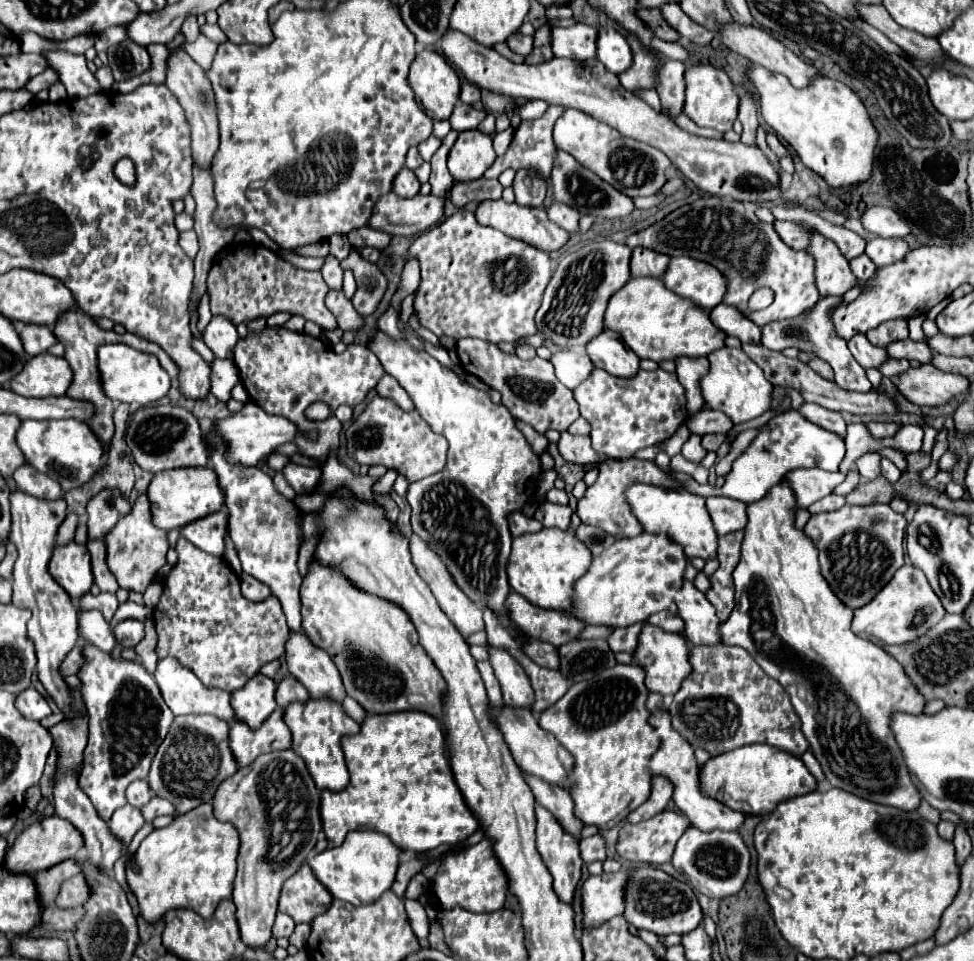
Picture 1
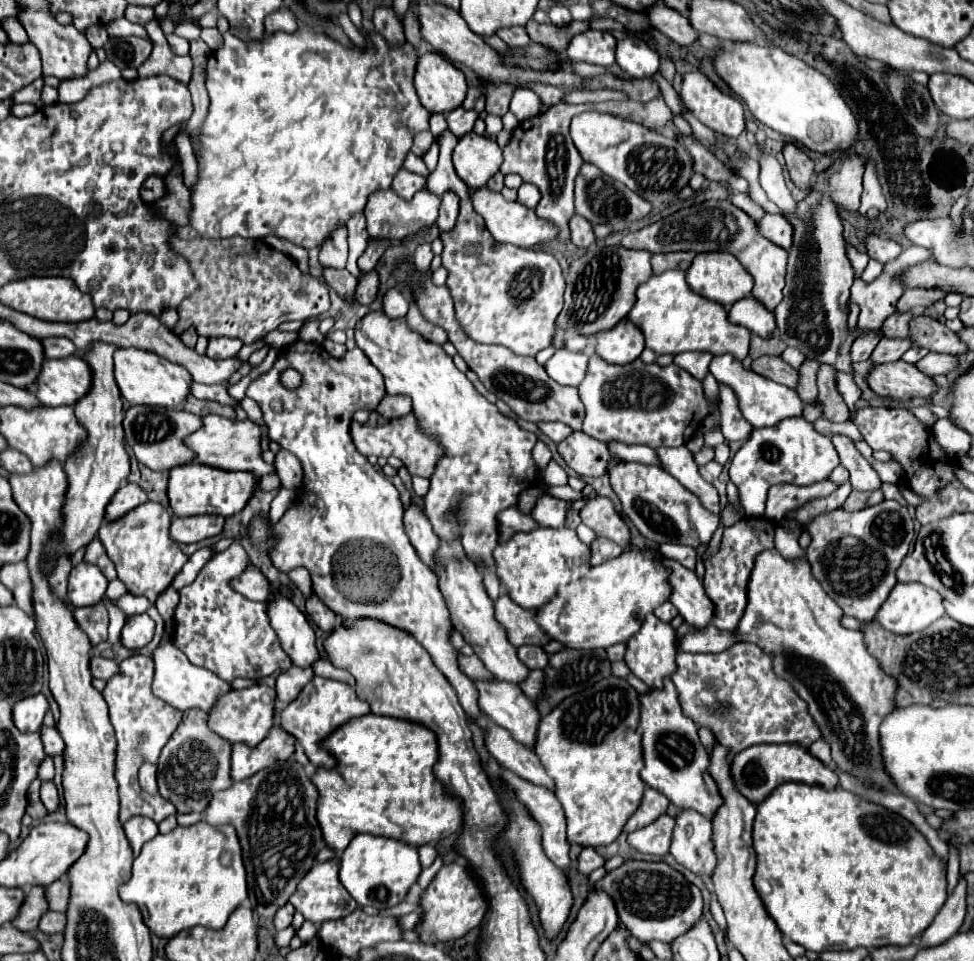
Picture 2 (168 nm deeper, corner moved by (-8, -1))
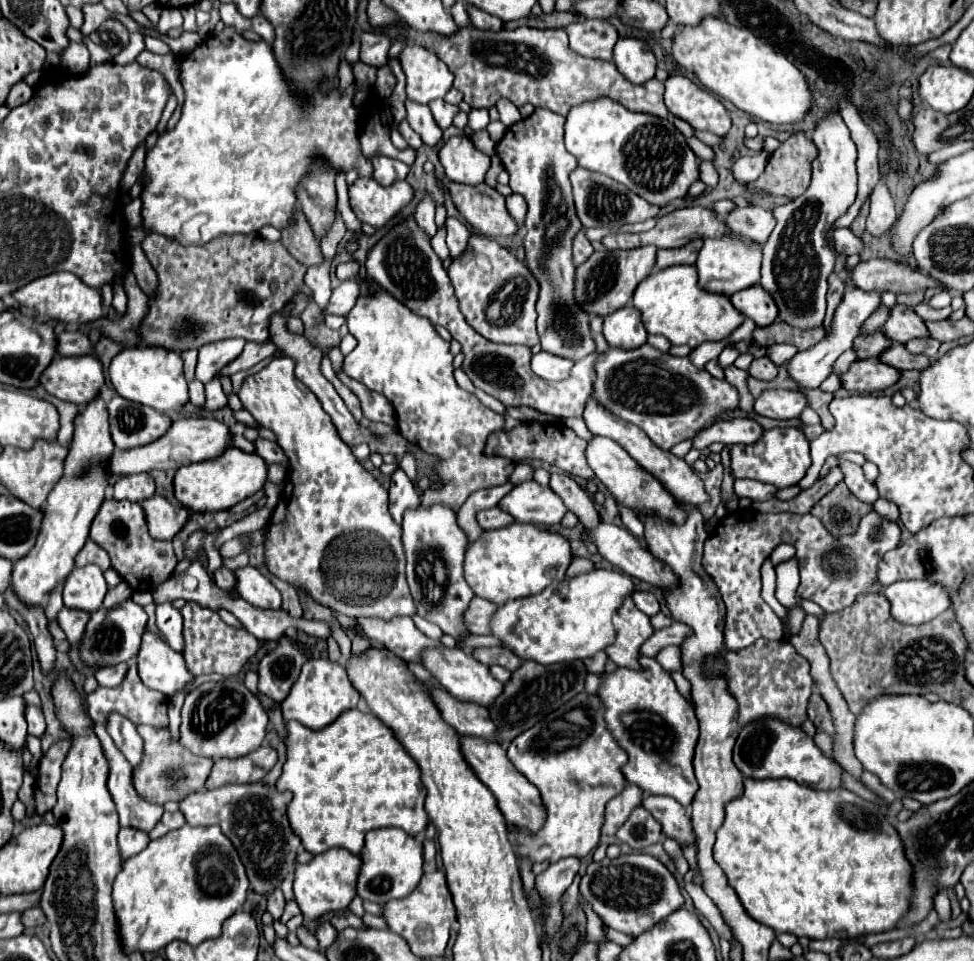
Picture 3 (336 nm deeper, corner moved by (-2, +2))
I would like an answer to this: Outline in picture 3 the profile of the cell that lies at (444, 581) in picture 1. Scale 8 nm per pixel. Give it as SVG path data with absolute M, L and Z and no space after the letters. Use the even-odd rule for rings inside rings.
M397 469L391 475L391 489L389 489L389 513L395 523L403 523L403 515L409 509L419 507L419 495L411 483L411 479Z

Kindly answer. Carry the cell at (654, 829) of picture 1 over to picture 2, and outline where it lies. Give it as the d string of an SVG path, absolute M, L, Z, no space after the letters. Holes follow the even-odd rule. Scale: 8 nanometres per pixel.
M669 814L659 816L655 822L651 822L645 828L639 828L627 836L627 842L637 848L641 854L653 854L663 856L669 852L671 846L671 834L673 834L675 820Z

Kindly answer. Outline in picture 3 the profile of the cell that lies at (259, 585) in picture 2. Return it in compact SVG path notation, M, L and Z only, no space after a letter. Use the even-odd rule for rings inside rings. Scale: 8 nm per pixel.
M221 567L221 569L215 571L215 583L217 583L219 589L229 591L229 589L235 589L235 585L237 585L237 577L235 577L235 573L233 573L231 569Z

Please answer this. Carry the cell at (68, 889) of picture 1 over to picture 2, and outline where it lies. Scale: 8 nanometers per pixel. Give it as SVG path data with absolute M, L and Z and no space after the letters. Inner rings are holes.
M63 876L61 880L55 880L53 884L49 884L49 888L45 888L45 896L47 896L49 910L65 912L67 904L69 904L69 882L67 882L67 878Z

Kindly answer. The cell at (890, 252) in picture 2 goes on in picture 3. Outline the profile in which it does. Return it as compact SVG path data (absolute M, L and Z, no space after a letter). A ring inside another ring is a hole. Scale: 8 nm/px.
M835 229L833 231L833 247L843 255L857 255L863 251L863 239L859 239L851 229Z

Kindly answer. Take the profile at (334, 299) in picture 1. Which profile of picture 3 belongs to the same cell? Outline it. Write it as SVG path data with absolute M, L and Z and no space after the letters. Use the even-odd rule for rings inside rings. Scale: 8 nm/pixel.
M301 211L295 213L295 225L291 229L283 229L281 243L305 267L321 265L325 261L319 241L315 241L311 227L307 225L307 219Z

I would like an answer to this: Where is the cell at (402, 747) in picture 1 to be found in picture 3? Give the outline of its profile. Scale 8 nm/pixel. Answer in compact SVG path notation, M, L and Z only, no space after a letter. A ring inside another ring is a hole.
M351 709L341 713L341 717L325 729L313 731L295 721L287 723L287 731L287 761L283 765L283 773L277 781L277 787L279 791L293 791L293 799L289 803L289 821L291 827L299 833L299 837L303 837L303 847L309 853L317 855L325 849L343 847L357 855L363 849L365 833L371 829L399 827L411 835L419 835L427 829L429 819L425 809L419 805L419 765L413 757L409 757L409 753L397 741L395 733L387 725L383 725L375 715Z

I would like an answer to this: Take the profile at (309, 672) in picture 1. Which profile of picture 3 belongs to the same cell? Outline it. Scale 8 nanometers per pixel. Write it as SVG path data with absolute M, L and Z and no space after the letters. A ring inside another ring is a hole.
M255 567L239 569L239 571L235 571L235 575L237 575L235 589L247 603L251 603L253 607L259 607L259 609L275 609L275 611L281 609L281 593Z

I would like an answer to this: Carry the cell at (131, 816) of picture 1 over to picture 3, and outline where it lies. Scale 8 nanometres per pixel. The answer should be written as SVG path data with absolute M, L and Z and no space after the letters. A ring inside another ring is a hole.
M123 827L119 831L119 851L121 851L121 859L129 859L133 855L137 855L139 851L143 851L143 847L149 843L149 835L141 829L133 829L133 827Z

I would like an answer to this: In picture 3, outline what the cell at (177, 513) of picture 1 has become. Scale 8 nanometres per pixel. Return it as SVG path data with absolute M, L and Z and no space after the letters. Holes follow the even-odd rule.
M237 447L227 449L223 457L217 457L215 461L207 463L195 463L195 465L183 465L175 473L175 497L181 505L197 511L197 513L217 513L227 511L245 497L257 493L265 485L267 477L267 465L265 461L255 453L243 453Z

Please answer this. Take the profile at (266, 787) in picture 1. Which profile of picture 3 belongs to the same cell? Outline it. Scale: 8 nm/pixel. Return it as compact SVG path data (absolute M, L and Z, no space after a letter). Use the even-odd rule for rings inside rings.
M257 781L251 785L223 785L219 789L205 789L199 793L191 793L191 797L185 797L185 801L179 807L189 825L219 825L221 831L235 845L235 849L247 869L251 889L259 895L269 895L271 891L281 887L285 877L295 873L297 851L301 847L301 839L291 829L291 823L287 819L287 805L289 805L287 801L291 801L291 791L279 791L275 785Z

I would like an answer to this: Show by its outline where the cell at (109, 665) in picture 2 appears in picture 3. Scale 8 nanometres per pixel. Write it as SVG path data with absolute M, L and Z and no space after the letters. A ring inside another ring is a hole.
M119 663L119 665L111 665L111 667L99 667L95 671L95 679L103 687L115 687L123 681L123 677L127 673L127 667L129 667L127 663Z

